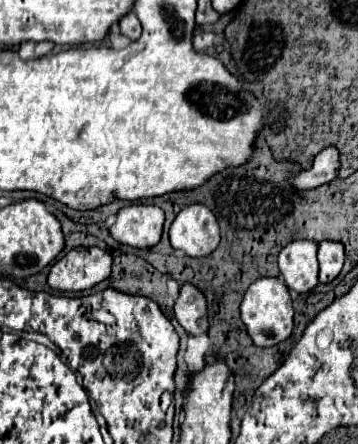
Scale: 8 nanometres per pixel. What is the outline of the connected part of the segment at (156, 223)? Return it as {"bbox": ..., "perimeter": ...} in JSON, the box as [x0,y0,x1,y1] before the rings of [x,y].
{"bbox":[110,205,164,247],"perimeter":[[[128,205],[120,209],[116,223],[110,227],[110,235],[130,247],[154,247],[162,237],[164,211],[156,205]]]}

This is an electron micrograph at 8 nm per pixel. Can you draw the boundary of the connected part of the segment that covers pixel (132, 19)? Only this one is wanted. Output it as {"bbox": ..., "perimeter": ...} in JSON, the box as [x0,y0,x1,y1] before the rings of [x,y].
{"bbox":[120,13,142,41],"perimeter":[[[128,13],[122,21],[120,21],[120,31],[124,37],[128,37],[130,41],[136,41],[142,33],[142,25],[138,21],[138,17],[134,13]]]}

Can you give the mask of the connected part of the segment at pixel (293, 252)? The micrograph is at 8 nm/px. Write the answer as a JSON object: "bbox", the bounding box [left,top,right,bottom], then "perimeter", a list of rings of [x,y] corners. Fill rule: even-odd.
{"bbox":[278,241,318,293],"perimeter":[[[314,241],[288,243],[278,255],[280,275],[288,289],[308,293],[318,285],[318,245]]]}

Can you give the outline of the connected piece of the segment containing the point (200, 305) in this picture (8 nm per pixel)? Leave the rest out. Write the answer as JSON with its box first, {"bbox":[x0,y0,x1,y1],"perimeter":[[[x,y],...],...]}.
{"bbox":[174,283,208,335],"perimeter":[[[190,283],[182,285],[180,297],[174,305],[174,315],[176,315],[178,323],[186,329],[188,335],[202,335],[204,331],[208,331],[206,299]]]}

